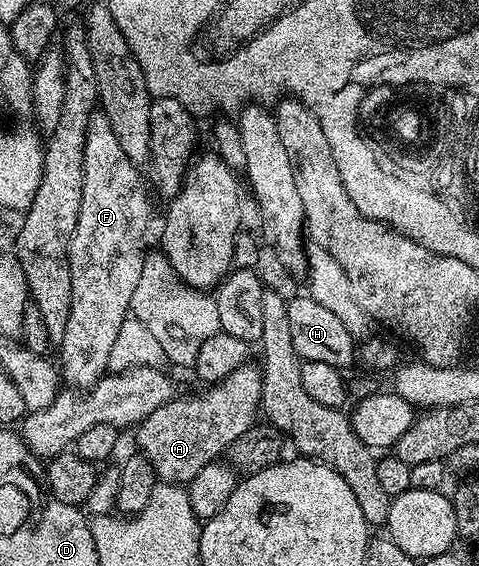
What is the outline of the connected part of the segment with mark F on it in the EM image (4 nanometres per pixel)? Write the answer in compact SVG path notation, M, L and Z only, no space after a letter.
M98 110L93 113L91 122L87 126L87 142L83 150L83 200L79 202L79 222L75 222L75 234L71 234L69 243L69 269L71 270L71 314L67 314L67 330L63 330L63 342L59 345L61 360L59 359L59 371L62 381L70 389L88 390L101 380L102 376L109 372L109 359L111 358L111 346L119 335L119 326L130 315L129 303L131 294L135 294L135 286L139 286L139 274L143 274L143 262L145 252L141 243L145 240L145 231L149 228L149 198L145 194L145 188L141 185L141 176L138 165L123 154L123 146L119 146L119 138L115 138L115 130L111 130L111 122L107 122L104 112Z

